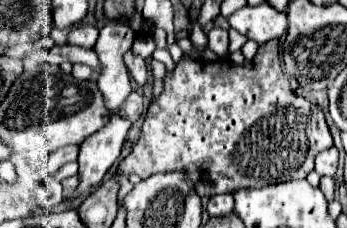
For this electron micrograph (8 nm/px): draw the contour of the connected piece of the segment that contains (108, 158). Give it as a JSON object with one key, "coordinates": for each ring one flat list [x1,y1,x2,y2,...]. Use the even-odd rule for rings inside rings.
{"coordinates":[[113,114,111,122,89,136,81,144,79,152,79,186,67,200,75,200,83,194,87,194,91,188,95,188,107,170,115,164,115,160,121,154,121,146,125,142,127,130,131,128,131,122]]}

